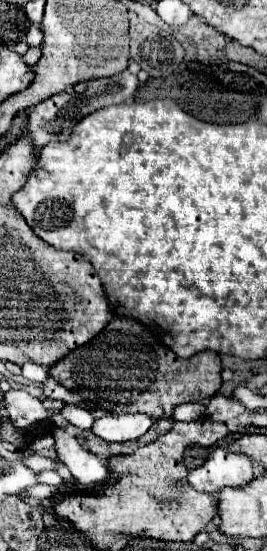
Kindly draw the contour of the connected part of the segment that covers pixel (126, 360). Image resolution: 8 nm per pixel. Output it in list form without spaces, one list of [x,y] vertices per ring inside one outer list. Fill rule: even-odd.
[[[126,318],[126,326],[118,324],[118,320],[114,320],[114,330],[112,324],[108,324],[96,338],[92,338],[88,344],[80,346],[78,350],[70,352],[64,360],[60,360],[58,364],[50,366],[50,376],[54,380],[58,380],[60,384],[64,384],[70,390],[80,392],[86,400],[90,400],[96,408],[108,408],[114,414],[126,414],[126,412],[144,412],[150,414],[152,418],[170,418],[172,416],[172,408],[184,402],[198,402],[200,398],[212,398],[220,384],[220,372],[222,372],[222,364],[220,364],[220,356],[218,352],[198,352],[190,358],[180,358],[176,356],[168,346],[162,346],[154,334],[142,326],[142,322]]]

